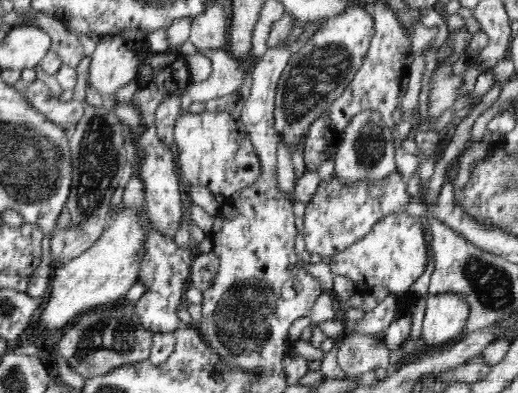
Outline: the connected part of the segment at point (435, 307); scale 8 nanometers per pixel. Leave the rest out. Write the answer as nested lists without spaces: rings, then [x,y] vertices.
[[[442,293],[427,295],[427,312],[422,324],[422,338],[431,353],[465,331],[469,317],[469,304],[459,294]]]

